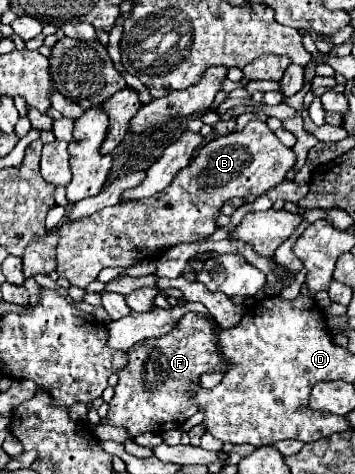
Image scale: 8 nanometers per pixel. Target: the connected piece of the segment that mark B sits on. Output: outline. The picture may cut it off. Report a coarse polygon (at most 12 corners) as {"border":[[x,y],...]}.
{"border":[[265,122],[203,146],[163,192],[59,226],[55,272],[87,288],[205,240],[295,152]]}

